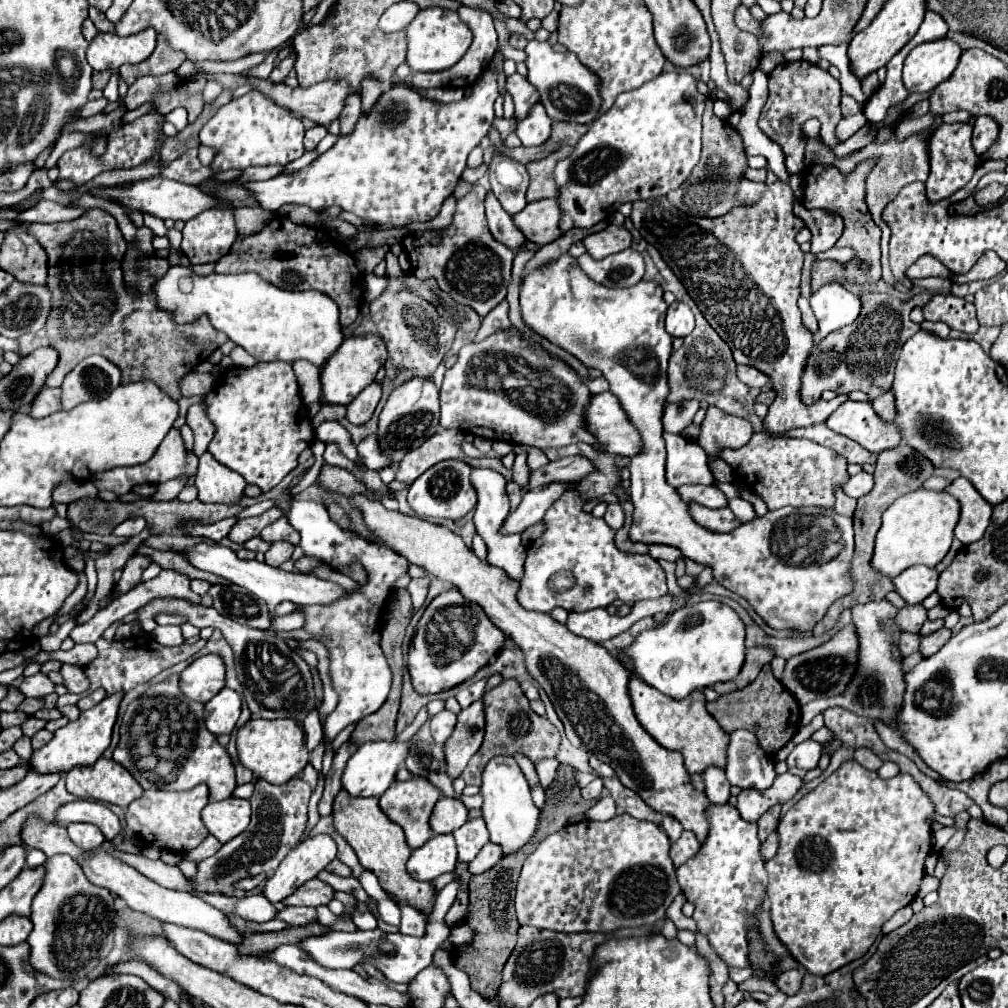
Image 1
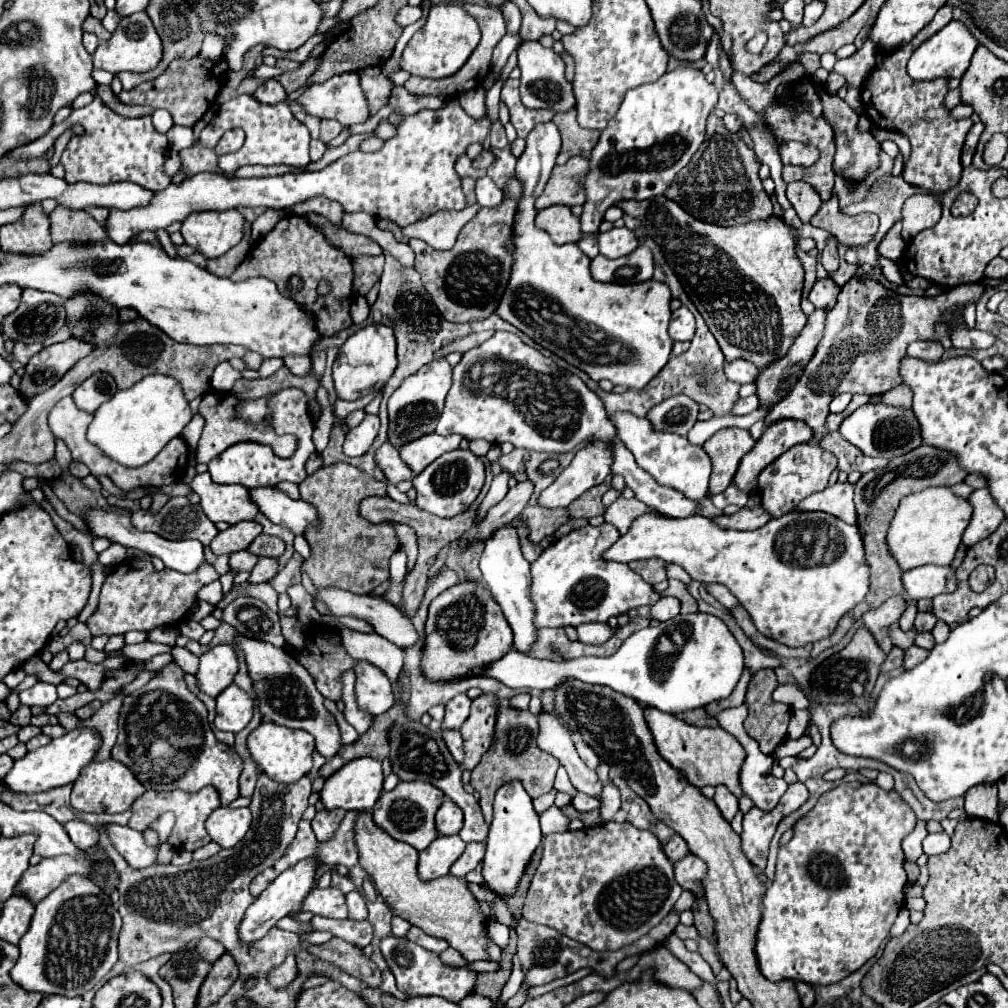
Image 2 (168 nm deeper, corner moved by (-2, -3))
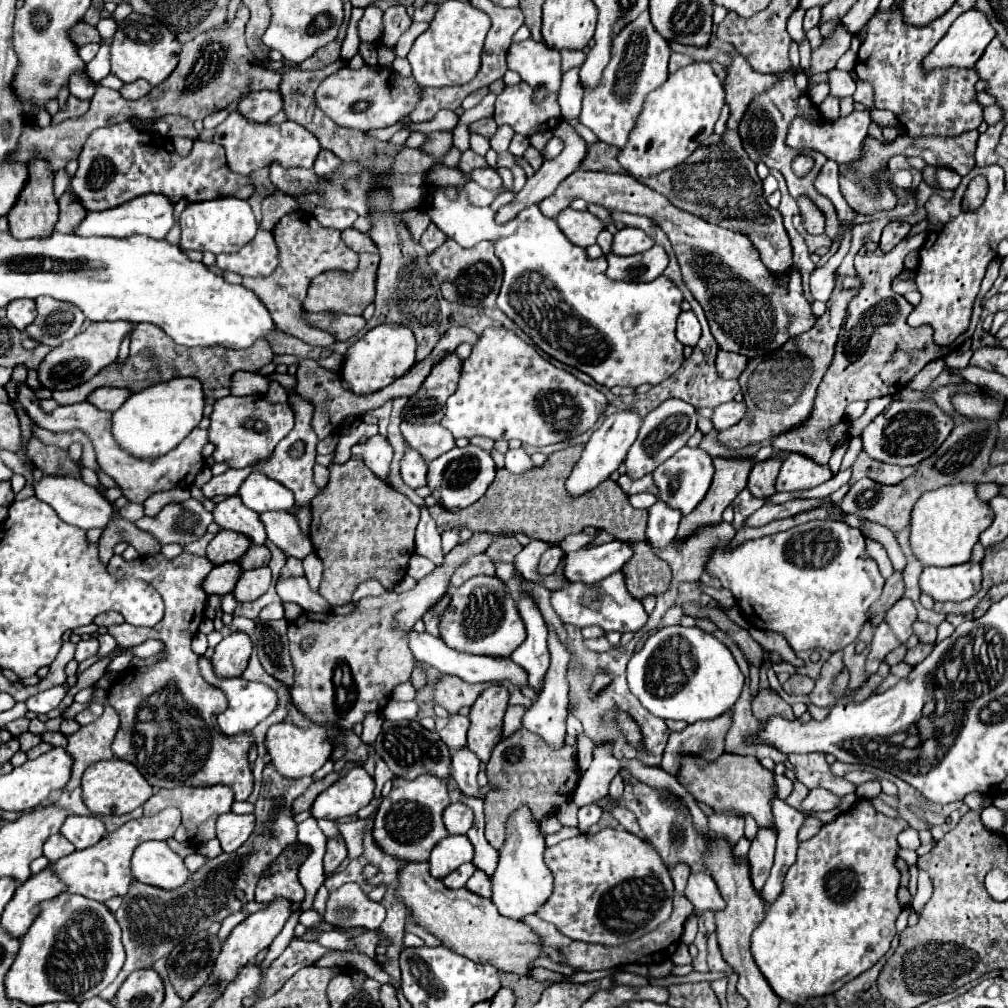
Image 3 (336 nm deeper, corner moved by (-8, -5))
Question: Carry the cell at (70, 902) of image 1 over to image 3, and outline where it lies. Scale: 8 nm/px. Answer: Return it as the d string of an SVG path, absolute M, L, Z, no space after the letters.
M62 893L50 901L44 901L40 905L40 913L36 921L32 923L28 933L20 939L20 951L6 975L6 995L10 999L24 1001L32 1007L50 1001L82 1003L84 999L100 995L102 989L106 989L116 979L116 975L124 965L126 955L120 937L122 937L122 929L116 917L102 901L94 901L72 893Z

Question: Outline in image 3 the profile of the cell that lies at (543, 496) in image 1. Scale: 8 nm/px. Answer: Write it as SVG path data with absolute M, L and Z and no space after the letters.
M614 413L610 415L600 429L596 429L590 437L590 441L584 447L584 453L580 457L580 461L574 465L570 477L566 479L566 491L570 497L580 497L584 493L588 493L590 489L598 487L602 481L606 481L622 463L624 457L632 445L632 441L638 435L638 429L642 425L642 417L638 417L636 413Z

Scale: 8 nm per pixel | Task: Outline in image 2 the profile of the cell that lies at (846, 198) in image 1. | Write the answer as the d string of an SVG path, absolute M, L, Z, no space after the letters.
M832 197L828 203L822 203L820 211L812 217L810 221L814 227L826 229L842 245L866 245L876 229L878 229L878 219L872 213L860 213L856 217L846 217L838 209L838 199Z

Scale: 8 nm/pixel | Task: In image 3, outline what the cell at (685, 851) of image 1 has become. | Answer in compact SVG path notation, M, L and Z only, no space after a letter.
M704 871L704 873L692 873L688 879L688 885L684 889L684 895L690 899L696 911L704 909L722 909L724 899L714 883L714 879Z

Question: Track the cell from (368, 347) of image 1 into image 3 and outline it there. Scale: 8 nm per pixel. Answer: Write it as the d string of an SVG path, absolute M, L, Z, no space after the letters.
M378 325L370 329L364 337L360 337L344 357L342 365L342 383L346 389L358 395L368 395L378 389L384 389L394 379L402 377L412 365L414 365L414 351L416 351L416 339L414 333L404 325Z

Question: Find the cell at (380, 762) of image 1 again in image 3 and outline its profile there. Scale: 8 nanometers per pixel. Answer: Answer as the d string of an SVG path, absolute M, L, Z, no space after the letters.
M356 767L316 797L312 817L336 821L340 817L356 815L374 799L374 787L374 777L364 767Z

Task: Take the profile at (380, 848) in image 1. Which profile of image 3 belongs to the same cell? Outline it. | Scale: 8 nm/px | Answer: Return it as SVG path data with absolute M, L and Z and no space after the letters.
M400 861L402 869L398 871L396 899L410 911L416 925L438 937L448 949L458 955L464 955L476 963L494 965L500 971L512 971L526 975L530 963L540 955L540 939L530 927L522 921L510 921L494 909L490 899L462 889L446 889L442 881L434 879L428 871L428 863Z

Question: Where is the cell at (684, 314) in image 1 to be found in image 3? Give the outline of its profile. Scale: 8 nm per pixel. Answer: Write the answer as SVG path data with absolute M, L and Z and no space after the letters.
M682 311L678 317L678 327L676 327L676 337L682 345L694 347L700 339L700 323L692 311Z

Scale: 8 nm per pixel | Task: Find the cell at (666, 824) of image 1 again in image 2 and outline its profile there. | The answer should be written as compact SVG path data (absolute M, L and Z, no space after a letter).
M674 835L670 839L670 843L664 845L664 853L672 863L676 863L676 861L680 861L680 859L684 859L688 855L688 847L686 847L686 843L684 843L684 839L680 835Z

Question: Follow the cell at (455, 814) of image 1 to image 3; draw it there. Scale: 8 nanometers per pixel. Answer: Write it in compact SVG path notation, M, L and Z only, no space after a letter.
M456 801L444 809L444 825L450 835L464 835L472 827L472 809Z

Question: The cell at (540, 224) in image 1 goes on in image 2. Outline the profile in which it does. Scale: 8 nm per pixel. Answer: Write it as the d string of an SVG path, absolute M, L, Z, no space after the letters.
M552 205L542 211L538 211L536 225L546 229L554 243L578 243L582 239L580 231L580 219L572 215L572 211L566 205Z

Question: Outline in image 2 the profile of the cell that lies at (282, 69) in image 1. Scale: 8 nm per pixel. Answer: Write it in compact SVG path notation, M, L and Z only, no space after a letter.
M270 79L254 91L254 97L256 97L256 101L260 101L264 105L276 105L276 103L286 101L286 91L282 89L282 85L278 81Z

